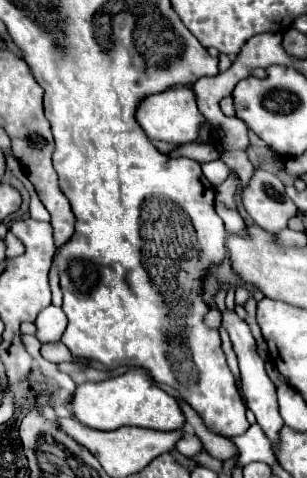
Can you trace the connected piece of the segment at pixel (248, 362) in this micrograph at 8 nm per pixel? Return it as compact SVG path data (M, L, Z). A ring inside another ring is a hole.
M226 311L222 315L222 323L226 325L228 333L230 333L230 339L232 339L232 345L234 345L234 351L238 355L238 363L240 363L240 375L242 375L242 385L244 385L244 395L248 399L248 407L252 409L252 413L256 415L256 423L262 427L262 431L266 433L266 437L270 439L272 443L272 451L276 451L278 447L278 433L280 429L284 427L284 419L280 417L280 411L278 411L278 399L276 399L276 387L274 383L270 381L268 373L266 373L266 359L260 357L256 353L256 341L250 333L250 327L236 315L236 313L230 313Z

